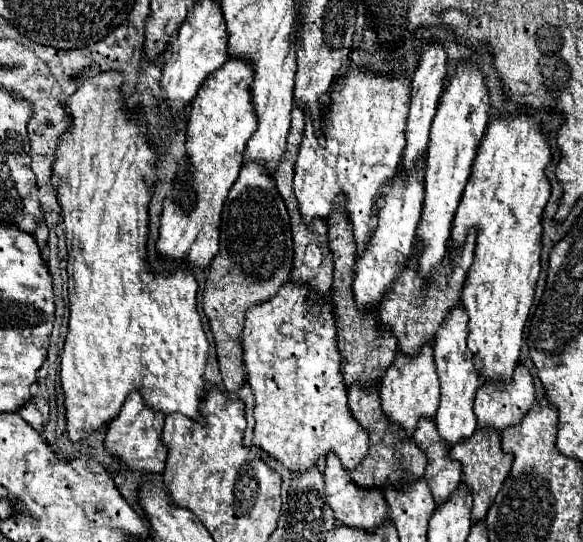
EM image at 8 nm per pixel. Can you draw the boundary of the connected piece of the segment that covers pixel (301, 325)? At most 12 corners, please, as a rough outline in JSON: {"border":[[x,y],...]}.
{"border":[[326,298],[246,312],[252,444],[290,472],[360,466]]}

